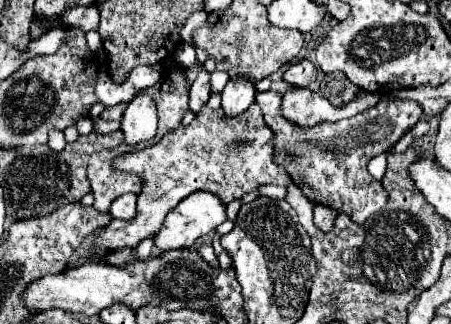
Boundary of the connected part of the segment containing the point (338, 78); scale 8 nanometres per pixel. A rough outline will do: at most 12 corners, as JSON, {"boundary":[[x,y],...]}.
{"boundary":[[342,71],[324,75],[320,95],[332,105],[350,103],[358,87]]}

